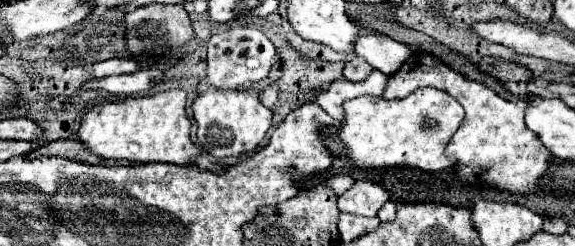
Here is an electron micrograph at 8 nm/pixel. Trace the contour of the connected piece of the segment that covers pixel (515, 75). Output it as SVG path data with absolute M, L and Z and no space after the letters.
M483 57L479 63L479 69L499 81L523 81L527 83L533 75L527 67L511 63L511 61L503 61L503 59L495 59L495 57Z

